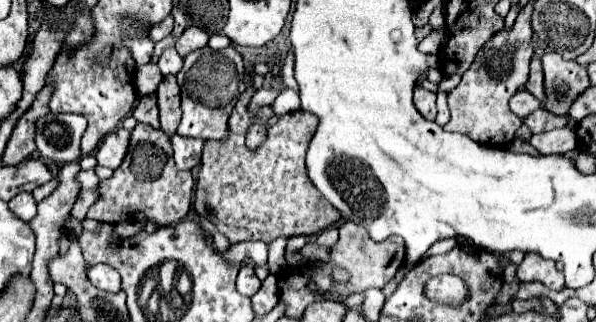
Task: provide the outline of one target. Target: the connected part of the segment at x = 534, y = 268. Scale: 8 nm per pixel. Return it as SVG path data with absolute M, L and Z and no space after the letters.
M525 253L525 259L517 265L517 277L519 281L541 281L553 291L563 291L565 281L563 273L557 271L555 261L543 259L539 253Z

